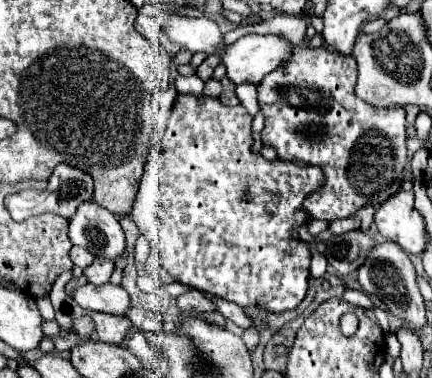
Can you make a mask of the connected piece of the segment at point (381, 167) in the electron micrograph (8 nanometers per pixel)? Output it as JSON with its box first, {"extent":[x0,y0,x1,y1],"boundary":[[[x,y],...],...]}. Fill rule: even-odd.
{"extent":[259,45,407,221],"boundary":[[[325,45],[323,47],[317,47],[317,49],[311,49],[311,47],[297,47],[293,51],[293,59],[279,67],[277,71],[269,73],[261,83],[259,83],[259,107],[261,111],[265,113],[265,127],[263,127],[263,143],[267,145],[273,145],[277,149],[277,155],[279,159],[303,159],[311,165],[319,165],[325,173],[325,179],[327,183],[317,191],[317,193],[311,193],[307,199],[305,199],[305,209],[307,213],[313,217],[313,219],[327,219],[327,221],[335,221],[335,219],[345,219],[345,217],[351,217],[357,209],[365,207],[365,205],[373,205],[373,207],[379,207],[381,203],[385,203],[385,199],[389,199],[391,195],[395,195],[399,189],[401,189],[401,183],[405,181],[405,161],[407,161],[407,121],[405,121],[405,111],[401,107],[391,107],[391,109],[379,109],[379,107],[373,107],[365,101],[361,101],[353,89],[355,89],[355,83],[357,83],[357,63],[353,59],[353,55],[349,57],[343,57],[343,55],[337,55],[333,51],[329,51]]]}

